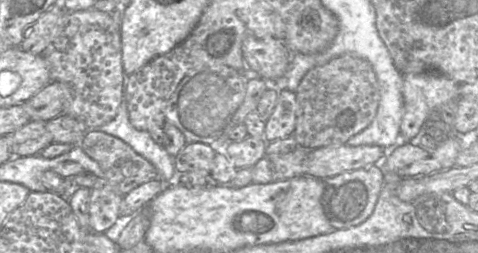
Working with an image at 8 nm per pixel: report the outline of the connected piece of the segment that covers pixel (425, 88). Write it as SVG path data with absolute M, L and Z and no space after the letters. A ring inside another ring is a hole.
M437 72L403 74L404 115L400 133L405 139L410 141L418 135L431 112L437 111L440 106L449 101L457 101L460 97L459 87L460 84Z

